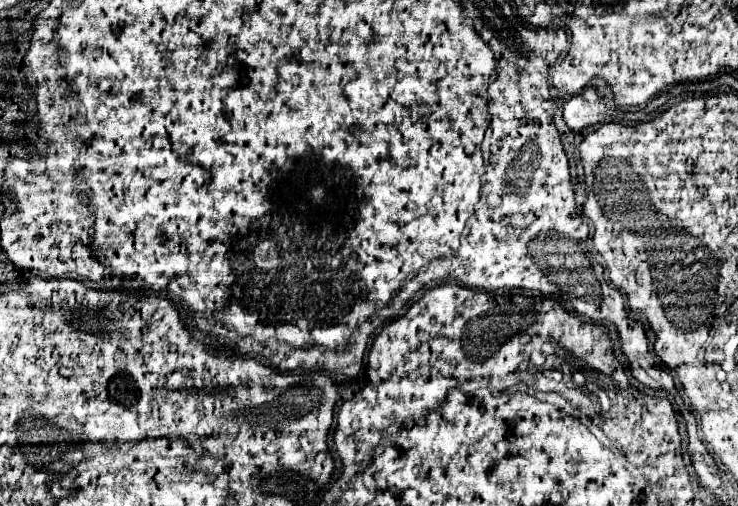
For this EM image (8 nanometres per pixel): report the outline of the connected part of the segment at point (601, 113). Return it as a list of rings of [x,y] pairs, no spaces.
[[[592,87],[584,89],[582,93],[574,95],[572,101],[568,99],[564,103],[564,121],[574,131],[584,131],[596,123],[612,119],[612,115],[614,111],[606,107],[602,97],[598,97]]]

